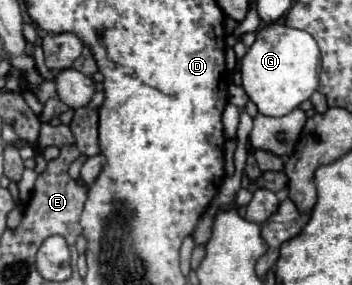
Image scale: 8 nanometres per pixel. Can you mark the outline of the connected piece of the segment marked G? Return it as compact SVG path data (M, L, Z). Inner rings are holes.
M268 24L256 32L256 42L240 60L242 86L248 98L264 116L286 116L302 102L306 102L318 88L320 50L316 40L296 28L284 24Z

